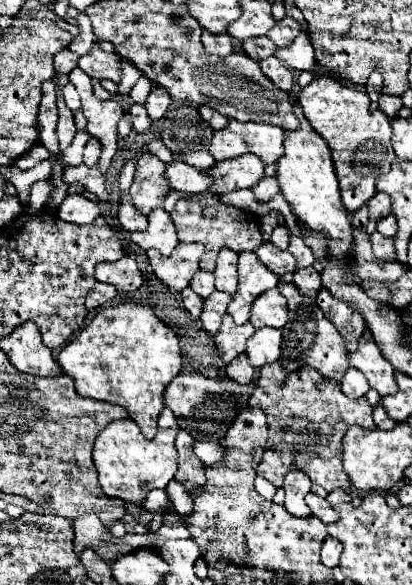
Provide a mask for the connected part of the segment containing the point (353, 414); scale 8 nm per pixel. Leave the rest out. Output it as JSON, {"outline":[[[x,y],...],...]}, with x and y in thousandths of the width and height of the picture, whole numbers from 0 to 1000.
{"outline":[[[672,617],[633,631],[619,668],[604,679],[604,696],[638,699],[653,730],[643,774],[624,798],[629,815],[643,815],[667,832],[682,832],[697,805],[731,802],[794,843],[813,836],[833,836],[842,843],[852,839],[852,822],[837,815],[828,791],[828,750],[847,733],[842,723],[905,720],[905,699],[886,679],[837,679],[818,655],[779,648],[779,641],[769,641],[755,627],[735,627],[731,634],[697,641]]]}

